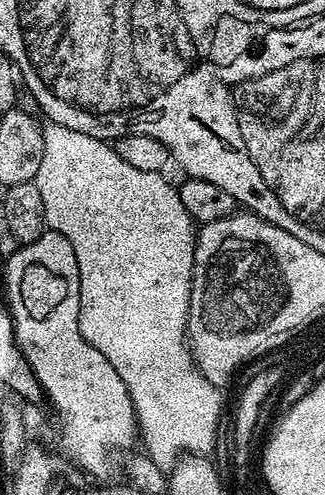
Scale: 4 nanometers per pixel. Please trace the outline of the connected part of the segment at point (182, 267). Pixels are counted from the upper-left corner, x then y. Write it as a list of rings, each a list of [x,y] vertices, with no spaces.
[[[51,121],[43,124],[44,144],[42,145],[42,165],[38,165],[38,173],[34,182],[38,185],[38,193],[42,193],[42,209],[44,222],[51,230],[57,231],[74,249],[74,257],[78,261],[80,274],[80,332],[82,337],[122,377],[126,389],[130,393],[132,408],[136,411],[136,422],[140,429],[140,439],[144,442],[143,450],[163,469],[171,468],[181,455],[188,453],[208,453],[216,443],[216,426],[220,423],[220,395],[217,384],[206,381],[196,364],[192,361],[192,352],[188,345],[188,310],[190,309],[190,293],[192,292],[192,266],[196,252],[197,224],[192,214],[184,208],[180,200],[179,190],[171,187],[159,171],[143,171],[134,169],[134,165],[126,165],[116,153],[111,142],[95,139],[86,133],[78,133],[78,129],[66,129],[66,125],[58,125]]]

